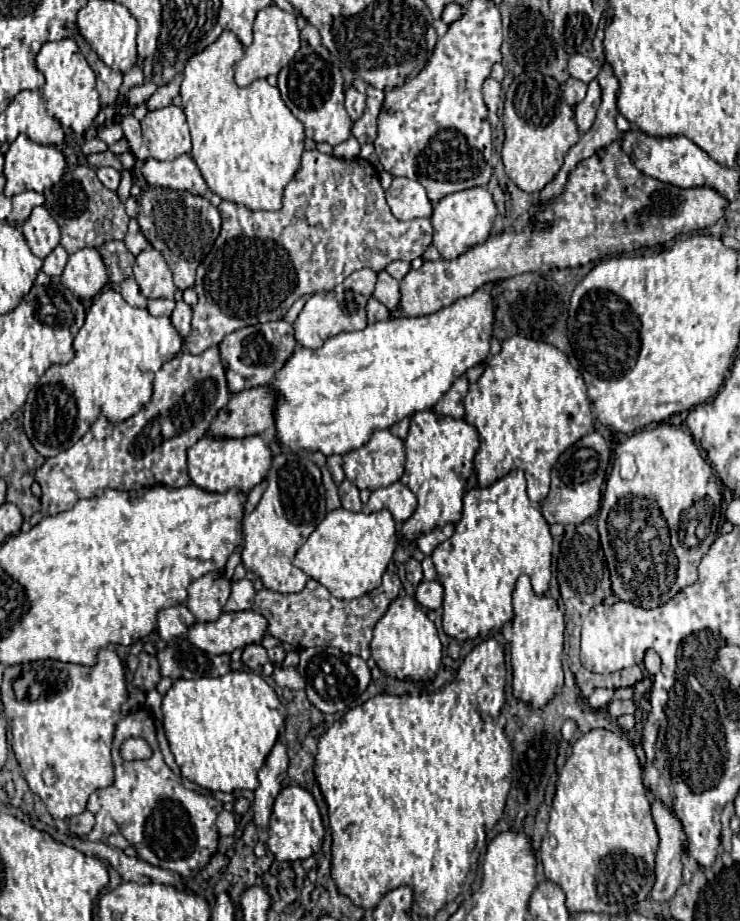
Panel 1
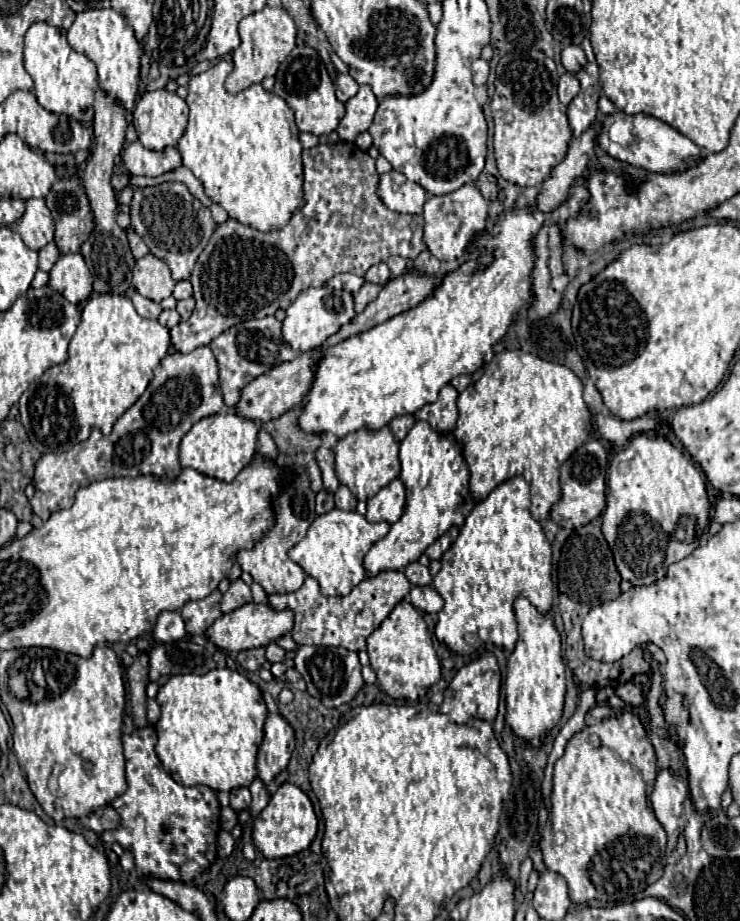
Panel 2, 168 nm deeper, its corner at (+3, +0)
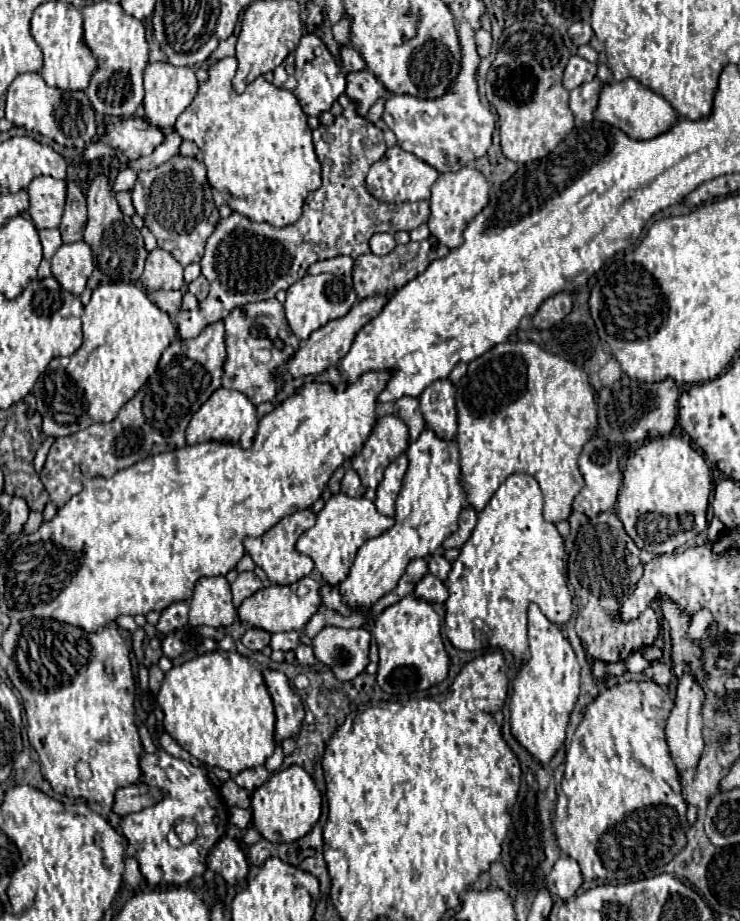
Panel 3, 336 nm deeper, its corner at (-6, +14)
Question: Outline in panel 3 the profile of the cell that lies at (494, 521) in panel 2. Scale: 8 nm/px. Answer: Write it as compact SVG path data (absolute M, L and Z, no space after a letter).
M518 473L518 475L510 475L500 487L498 491L492 495L492 499L488 501L488 505L478 513L478 525L476 529L472 531L470 539L464 543L462 551L460 551L460 557L452 563L452 571L446 579L446 589L448 589L448 599L446 599L446 637L450 639L450 643L456 647L456 649L462 649L462 651L474 651L474 649L486 649L486 647L500 647L500 649L506 649L510 651L516 659L520 659L522 663L528 661L528 639L526 639L526 613L528 613L528 605L530 603L536 603L540 607L540 611L548 617L548 621L552 621L554 625L562 627L570 617L572 617L572 595L568 591L568 583L566 583L566 567L564 567L564 543L562 543L562 537L560 533L556 531L556 527L552 523L548 523L544 517L542 517L542 491L540 491L540 485L538 481L532 477L532 475L524 475L524 473Z

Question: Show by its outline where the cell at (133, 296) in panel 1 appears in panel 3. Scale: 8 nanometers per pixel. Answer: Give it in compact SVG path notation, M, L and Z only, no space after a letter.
M154 291L154 293L150 293L150 297L152 297L152 301L160 307L160 309L164 309L168 315L176 315L178 313L178 309L180 309L180 305L182 305L182 293L180 291Z

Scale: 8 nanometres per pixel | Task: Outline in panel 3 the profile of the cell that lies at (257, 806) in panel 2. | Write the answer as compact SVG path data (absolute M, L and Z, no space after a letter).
M278 745L276 751L274 751L274 755L268 757L268 761L266 761L264 765L266 765L266 769L268 769L270 773L274 773L274 771L278 771L278 769L282 767L282 761L284 761L284 753L282 753L282 747Z

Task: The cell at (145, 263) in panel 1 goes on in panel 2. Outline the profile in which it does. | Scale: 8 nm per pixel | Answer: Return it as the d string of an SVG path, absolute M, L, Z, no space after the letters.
M147 253L135 263L133 285L143 297L161 303L163 299L171 297L175 281L171 279L169 267L159 257Z

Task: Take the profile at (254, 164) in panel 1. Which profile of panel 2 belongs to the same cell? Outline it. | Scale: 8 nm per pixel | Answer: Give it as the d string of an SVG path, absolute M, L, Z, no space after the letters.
M221 59L205 73L193 75L187 83L187 105L189 105L189 125L185 137L179 141L177 149L181 153L183 165L193 171L193 175L203 183L207 197L219 203L229 217L239 223L251 225L259 231L281 229L291 213L303 205L303 167L301 167L301 143L299 129L291 107L275 93L265 91L261 85L251 85L249 89L231 95L225 89L225 79L233 69L233 61Z

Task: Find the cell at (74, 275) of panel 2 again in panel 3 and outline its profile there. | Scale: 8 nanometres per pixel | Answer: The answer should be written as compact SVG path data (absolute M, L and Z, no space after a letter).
M84 241L60 245L60 249L50 259L50 267L52 275L56 275L56 281L64 289L68 289L72 295L80 295L94 269L92 251Z

